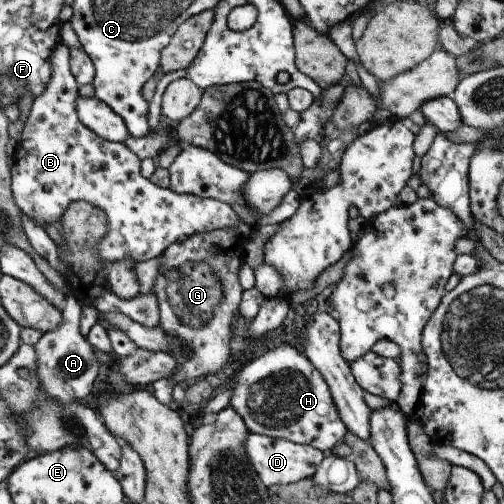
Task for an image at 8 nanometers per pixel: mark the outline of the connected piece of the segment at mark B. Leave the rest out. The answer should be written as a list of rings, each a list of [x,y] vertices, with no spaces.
[[[58,43],[56,52],[52,52],[50,64],[52,76],[44,88],[44,94],[35,98],[30,108],[30,116],[20,134],[16,152],[10,158],[12,196],[24,215],[32,218],[40,226],[58,226],[64,212],[74,201],[84,200],[100,208],[106,216],[108,232],[98,240],[96,256],[100,256],[100,260],[106,266],[122,262],[126,258],[136,262],[151,260],[162,254],[170,244],[184,242],[186,238],[202,232],[224,228],[232,230],[241,240],[250,236],[253,229],[238,218],[230,204],[204,196],[172,192],[170,188],[160,188],[152,184],[148,178],[144,178],[140,173],[140,158],[126,144],[104,140],[80,122],[76,112],[79,85],[70,71],[69,49],[63,43]]]

